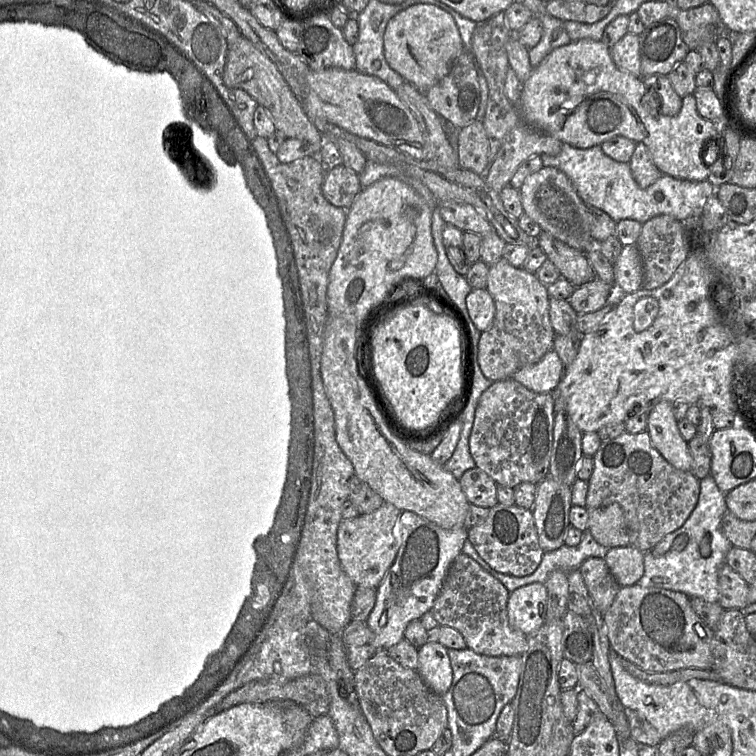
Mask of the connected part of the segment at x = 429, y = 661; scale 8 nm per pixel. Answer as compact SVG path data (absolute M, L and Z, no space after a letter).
M439 642L425 643L418 649L417 671L433 692L443 696L453 680L448 649Z

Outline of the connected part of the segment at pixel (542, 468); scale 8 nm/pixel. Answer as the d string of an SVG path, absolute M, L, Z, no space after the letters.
M506 378L500 381L495 381L487 388L479 398L474 422L469 437L469 450L476 467L484 471L489 475L497 485L514 488L515 486L523 482L531 482L533 484L540 483L543 479L549 476L551 454L553 448L553 430L554 430L554 400L550 393L535 393L526 388L521 383L513 380L512 378Z

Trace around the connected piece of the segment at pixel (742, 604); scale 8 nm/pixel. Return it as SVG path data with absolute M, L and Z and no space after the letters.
M723 564L718 572L719 601L724 610L742 610L747 606L749 585L727 564Z

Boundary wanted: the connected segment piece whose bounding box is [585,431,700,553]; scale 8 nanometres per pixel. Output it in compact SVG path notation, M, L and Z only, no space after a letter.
M647 431L637 434L624 432L616 438L601 441L593 461L594 469L588 480L585 508L593 510L613 503L619 504L624 512L630 546L643 553L651 551L666 535L680 528L698 503L700 480L692 472L676 469L667 462L653 447Z

